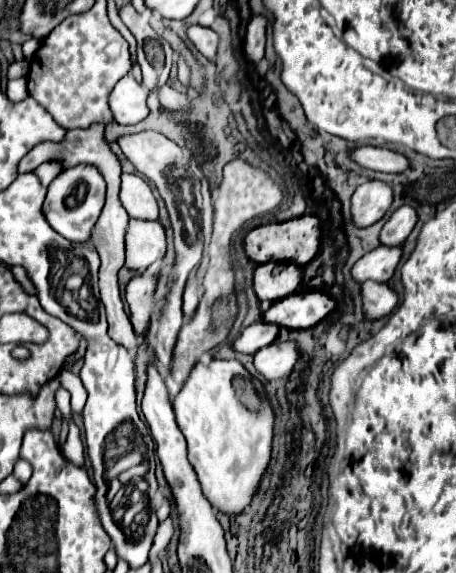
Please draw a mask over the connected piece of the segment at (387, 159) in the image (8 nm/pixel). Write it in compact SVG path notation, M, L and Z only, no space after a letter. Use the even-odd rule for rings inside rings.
M359 147L351 153L351 159L357 161L361 167L383 173L403 173L411 167L411 161L405 155L379 147Z

